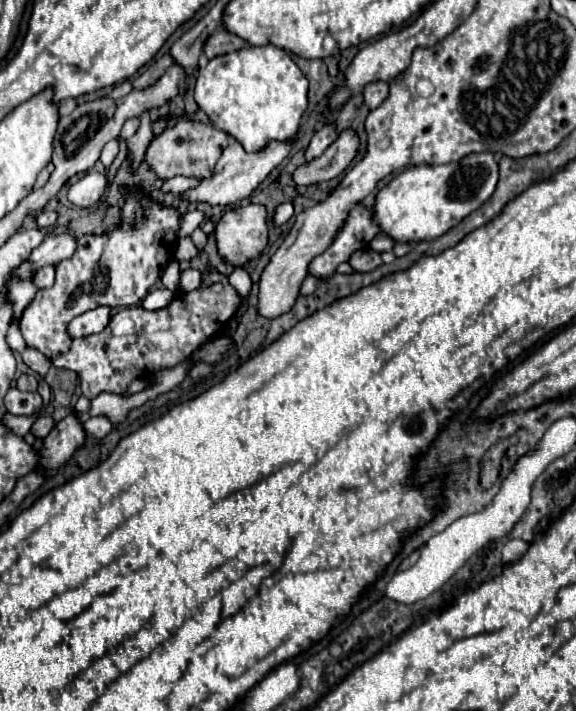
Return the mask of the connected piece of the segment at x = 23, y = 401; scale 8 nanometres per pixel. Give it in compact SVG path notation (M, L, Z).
M10 388L10 392L4 398L6 410L14 416L30 416L42 406L42 398L38 392L22 392L18 388Z

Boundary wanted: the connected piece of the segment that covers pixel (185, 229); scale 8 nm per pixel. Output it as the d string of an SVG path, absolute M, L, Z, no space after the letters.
M194 210L194 212L188 212L186 216L182 216L182 222L180 222L180 230L178 230L178 238L186 238L190 236L202 222L204 214L200 210Z

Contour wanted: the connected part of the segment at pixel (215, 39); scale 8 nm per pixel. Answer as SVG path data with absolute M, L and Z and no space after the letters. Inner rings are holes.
M220 26L218 32L214 32L210 36L210 40L206 42L206 56L208 58L216 58L218 54L228 54L228 52L234 52L234 50L240 50L240 48L246 48L246 40L242 40L240 36L228 32L224 26Z

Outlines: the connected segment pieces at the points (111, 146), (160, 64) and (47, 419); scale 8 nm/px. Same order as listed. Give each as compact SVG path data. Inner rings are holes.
M110 140L110 142L106 142L106 144L104 144L104 148L102 148L100 162L102 162L104 166L110 166L110 164L114 162L116 154L118 154L118 140Z
M164 54L162 58L158 58L144 74L140 74L140 76L136 76L134 80L132 80L132 86L136 88L136 90L140 90L140 88L148 88L148 86L152 86L164 72L166 72L166 68L168 66L172 66L172 56L170 54Z
M40 416L40 418L34 422L32 432L36 434L36 438L46 438L52 428L54 428L54 418L52 418L52 416Z

